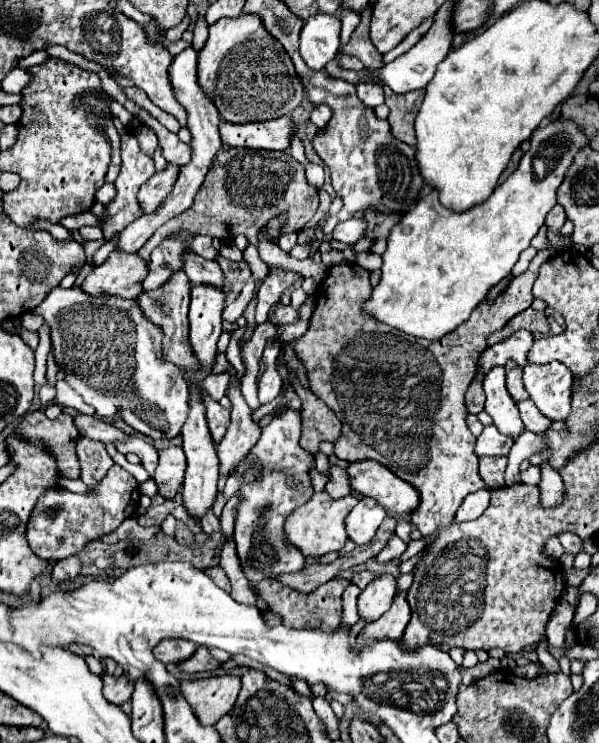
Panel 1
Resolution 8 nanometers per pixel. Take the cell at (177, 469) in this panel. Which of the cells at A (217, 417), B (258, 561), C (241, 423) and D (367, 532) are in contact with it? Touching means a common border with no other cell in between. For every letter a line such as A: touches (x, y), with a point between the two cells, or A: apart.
A: apart
B: apart
C: apart
D: apart

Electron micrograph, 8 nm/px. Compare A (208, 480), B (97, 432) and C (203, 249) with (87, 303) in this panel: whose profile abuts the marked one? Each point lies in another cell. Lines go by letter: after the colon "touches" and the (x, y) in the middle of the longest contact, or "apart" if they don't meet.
A: touches (188, 412)
B: touches (100, 417)
C: apart

